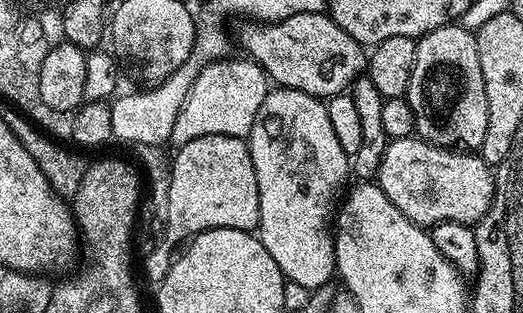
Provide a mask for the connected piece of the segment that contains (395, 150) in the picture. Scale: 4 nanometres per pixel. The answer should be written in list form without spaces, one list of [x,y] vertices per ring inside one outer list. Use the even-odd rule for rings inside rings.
[[[415,135],[389,140],[382,154],[378,183],[390,202],[394,202],[410,222],[421,226],[442,222],[475,225],[486,210],[490,210],[496,189],[493,169],[478,154],[439,148]]]

